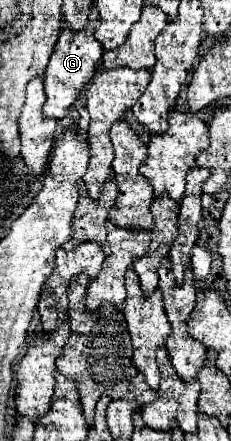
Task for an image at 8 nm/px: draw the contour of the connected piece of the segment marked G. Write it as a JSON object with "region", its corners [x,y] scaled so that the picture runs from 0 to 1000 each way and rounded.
{"region":[[[381,50],[355,68],[320,68],[286,54],[260,54],[260,77],[234,104],[234,118],[216,127],[199,168],[190,168],[190,200],[199,200],[199,236],[182,245],[190,263],[208,268],[277,268],[294,259],[294,245],[320,240],[338,213],[372,200],[381,181],[407,168],[416,145],[442,136],[450,109],[442,100],[407,86],[407,54]]]}

